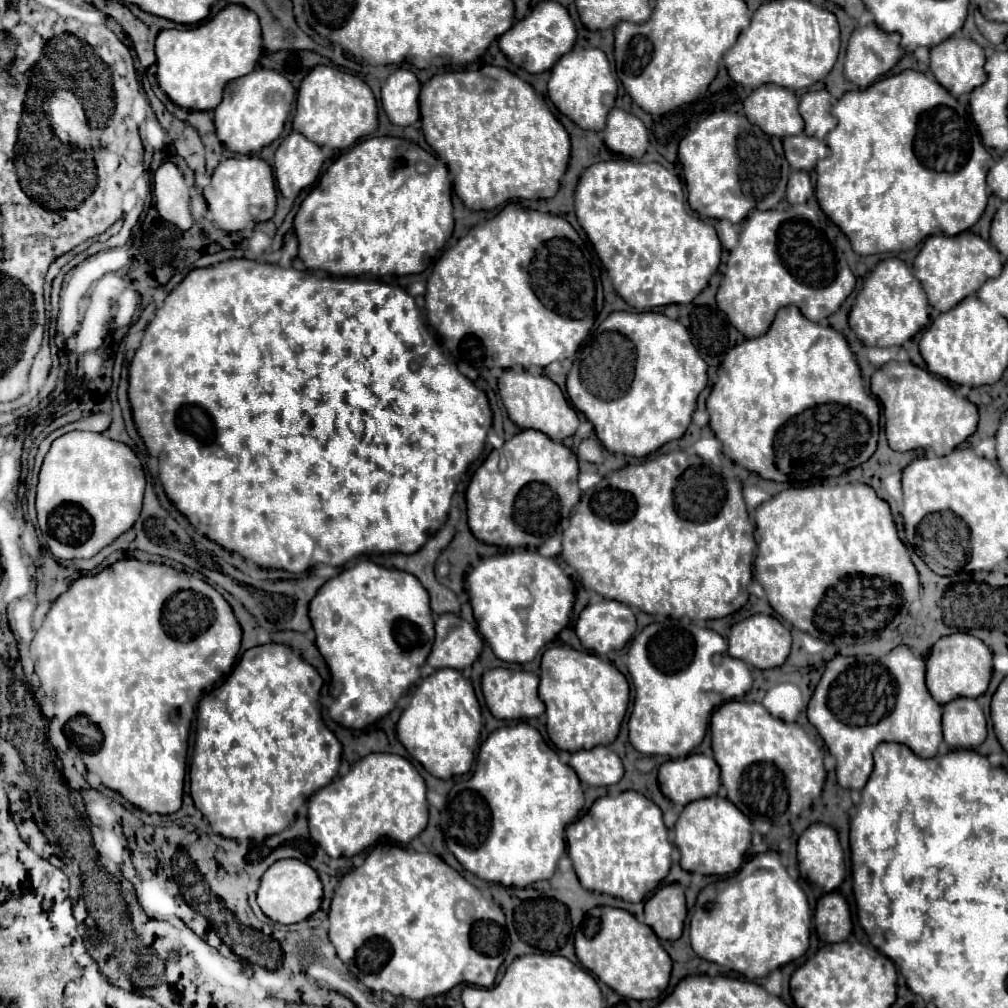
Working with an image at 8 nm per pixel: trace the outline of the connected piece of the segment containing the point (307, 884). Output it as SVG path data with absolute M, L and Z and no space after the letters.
M281 859L275 861L261 877L261 887L257 891L257 905L269 919L281 925L293 925L313 915L321 905L321 897L323 897L323 885L315 869L311 869L307 863L299 859Z

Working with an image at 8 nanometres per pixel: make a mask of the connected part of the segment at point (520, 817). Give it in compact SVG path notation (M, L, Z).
M524 721L493 731L481 743L473 777L451 789L447 807L445 843L467 871L483 881L515 887L553 877L557 861L565 851L565 827L583 809L579 777L557 754L553 746L543 741L541 733Z

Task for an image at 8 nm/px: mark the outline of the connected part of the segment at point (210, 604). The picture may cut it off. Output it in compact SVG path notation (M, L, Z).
M137 559L117 561L97 575L81 577L71 583L71 587L51 605L41 629L31 641L31 659L35 663L35 673L41 681L41 689L47 697L55 701L55 717L59 719L63 733L71 745L79 749L79 755L89 773L99 775L101 783L117 793L121 793L129 803L147 811L169 815L179 811L183 801L183 783L187 771L187 739L195 707L203 695L207 695L217 683L221 683L233 669L237 653L241 647L241 627L233 615L229 603L205 581L193 577L185 571L175 571L173 567L157 563L141 563Z

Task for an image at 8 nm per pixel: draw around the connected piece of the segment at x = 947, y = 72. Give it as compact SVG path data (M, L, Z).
M949 37L931 47L931 71L935 79L953 95L971 93L983 85L987 73L983 71L983 47L967 37Z

